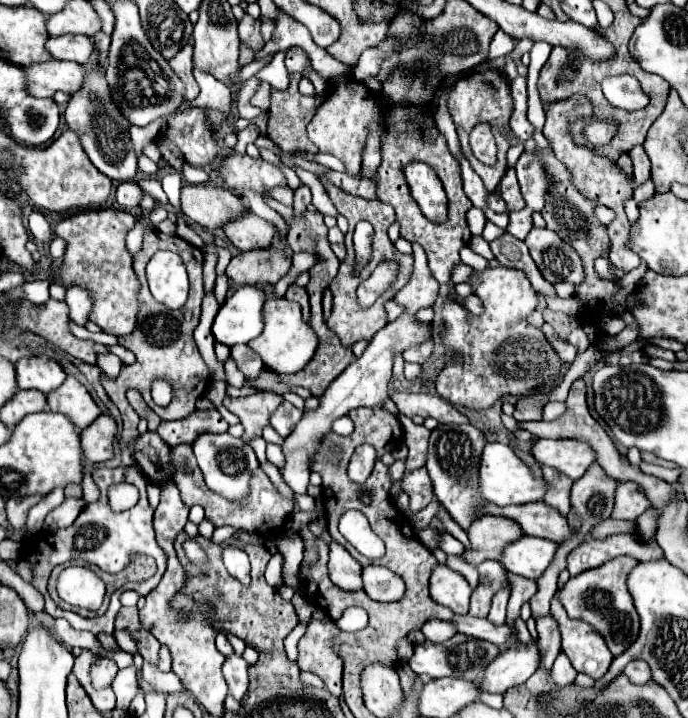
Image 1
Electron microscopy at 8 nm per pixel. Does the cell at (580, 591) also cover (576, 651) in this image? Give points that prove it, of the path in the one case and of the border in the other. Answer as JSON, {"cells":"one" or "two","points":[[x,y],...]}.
{"cells":"two","points":[[557,595],[570,618],[586,621],[605,638],[607,647],[609,647],[614,657]]}

